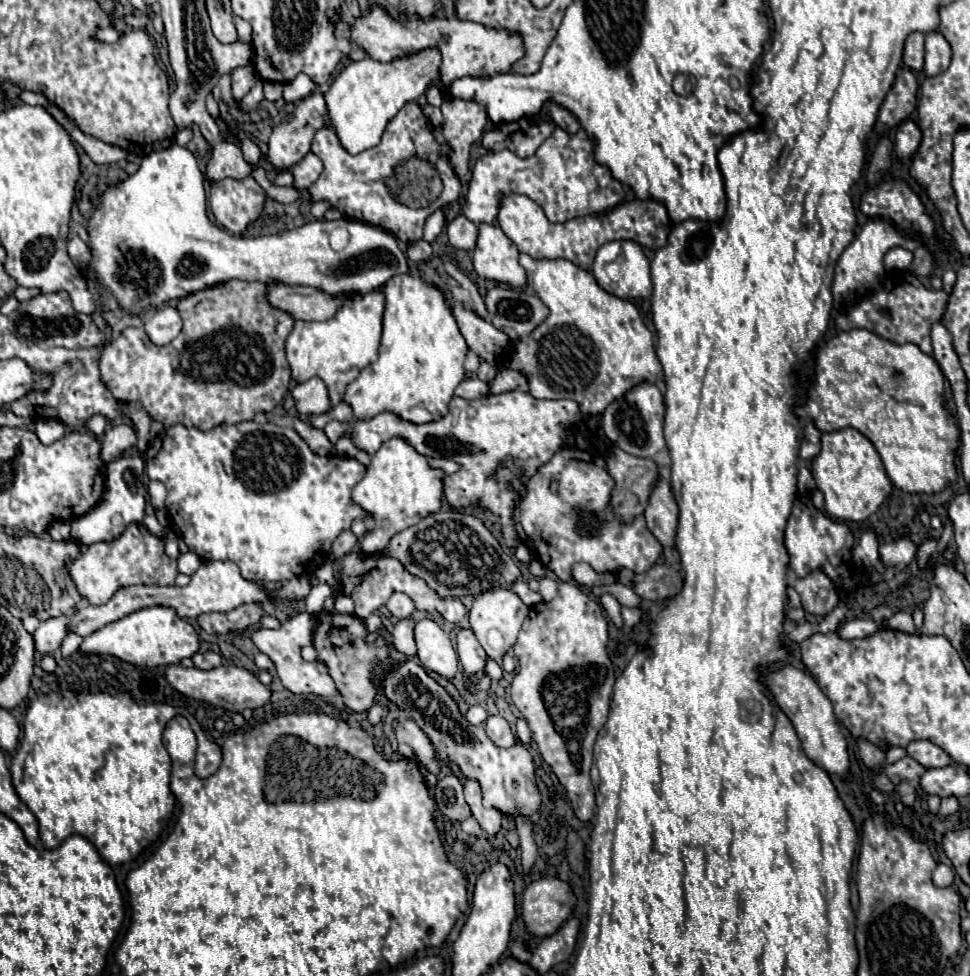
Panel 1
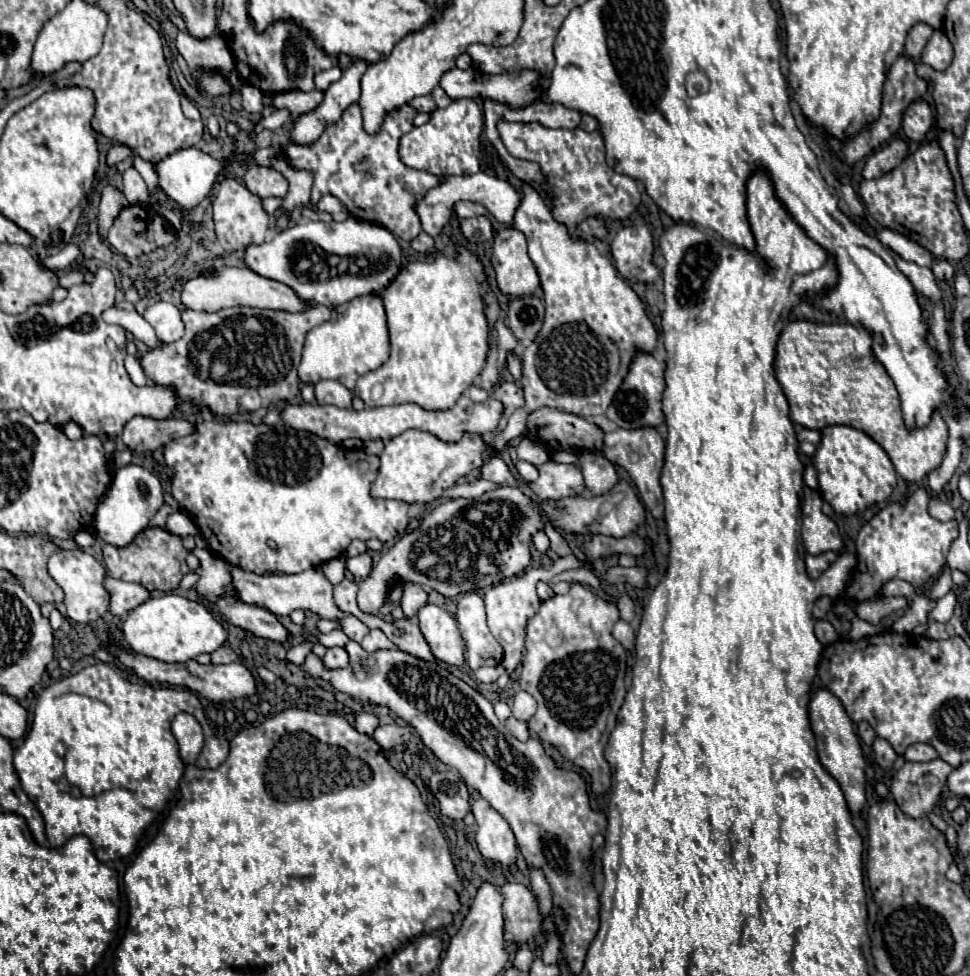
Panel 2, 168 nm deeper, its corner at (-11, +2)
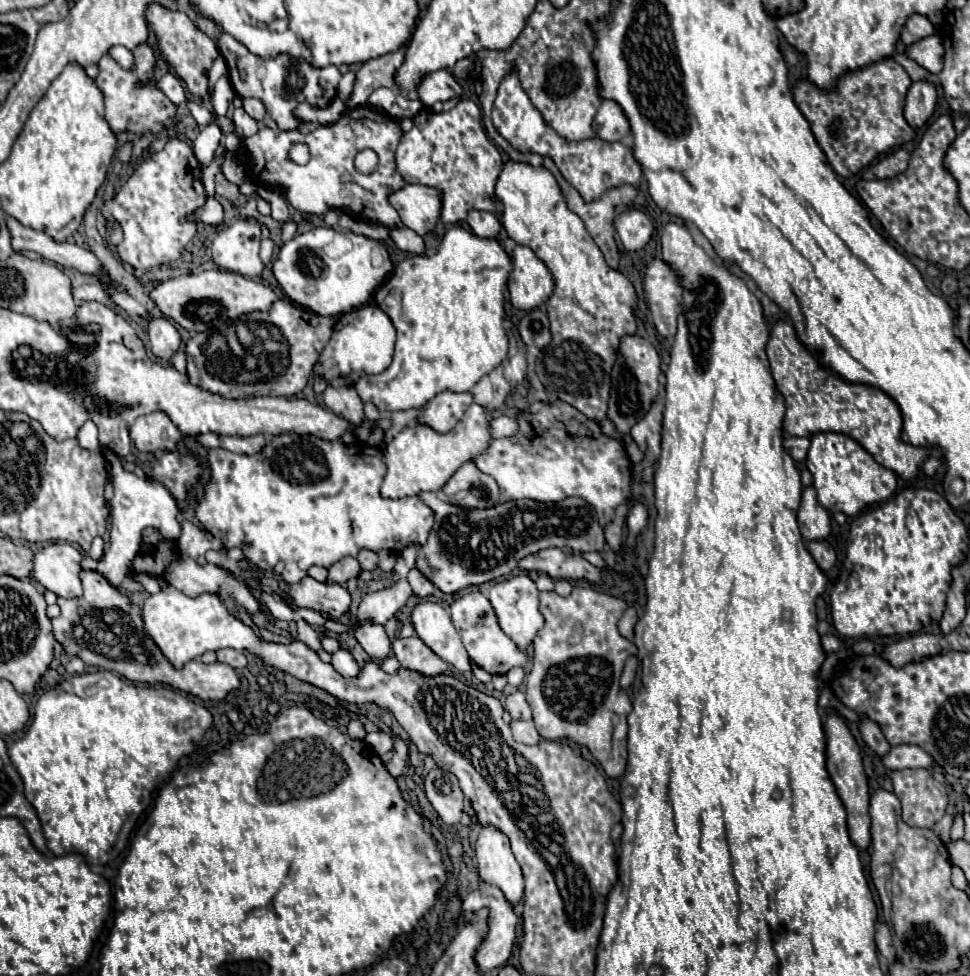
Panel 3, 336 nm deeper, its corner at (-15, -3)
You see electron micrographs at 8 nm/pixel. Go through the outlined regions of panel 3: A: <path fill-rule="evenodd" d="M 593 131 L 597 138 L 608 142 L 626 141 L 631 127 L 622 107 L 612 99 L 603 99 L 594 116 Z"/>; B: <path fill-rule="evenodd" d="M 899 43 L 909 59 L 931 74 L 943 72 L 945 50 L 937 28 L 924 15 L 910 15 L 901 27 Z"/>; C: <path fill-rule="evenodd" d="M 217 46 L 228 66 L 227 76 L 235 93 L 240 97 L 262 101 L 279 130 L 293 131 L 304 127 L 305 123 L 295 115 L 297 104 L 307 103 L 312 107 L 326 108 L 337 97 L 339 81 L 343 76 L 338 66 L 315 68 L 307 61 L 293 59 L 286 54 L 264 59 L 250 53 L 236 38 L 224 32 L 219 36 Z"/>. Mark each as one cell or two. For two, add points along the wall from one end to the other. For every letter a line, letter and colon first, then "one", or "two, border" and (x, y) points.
A: one
B: two, border (937, 32), (924, 36), (904, 47)
C: one

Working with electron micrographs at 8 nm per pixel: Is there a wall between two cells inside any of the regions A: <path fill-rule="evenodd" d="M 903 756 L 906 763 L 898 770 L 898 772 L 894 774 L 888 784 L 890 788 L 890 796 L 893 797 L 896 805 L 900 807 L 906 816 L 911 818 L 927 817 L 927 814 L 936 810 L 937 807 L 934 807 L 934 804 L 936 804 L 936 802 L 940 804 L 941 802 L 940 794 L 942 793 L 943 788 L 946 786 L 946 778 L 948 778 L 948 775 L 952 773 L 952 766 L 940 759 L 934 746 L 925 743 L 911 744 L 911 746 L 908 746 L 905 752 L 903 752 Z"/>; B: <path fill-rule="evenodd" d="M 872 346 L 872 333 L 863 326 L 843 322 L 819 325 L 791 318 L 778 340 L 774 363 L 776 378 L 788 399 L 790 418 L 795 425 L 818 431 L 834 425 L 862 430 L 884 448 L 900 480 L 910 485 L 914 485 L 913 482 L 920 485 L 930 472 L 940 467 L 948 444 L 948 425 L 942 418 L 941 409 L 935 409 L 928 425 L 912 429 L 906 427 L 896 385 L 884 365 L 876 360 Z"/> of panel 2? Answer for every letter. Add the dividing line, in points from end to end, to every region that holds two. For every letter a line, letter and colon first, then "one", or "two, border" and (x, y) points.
A: two, border (939, 757), (924, 762), (906, 761)
B: one

